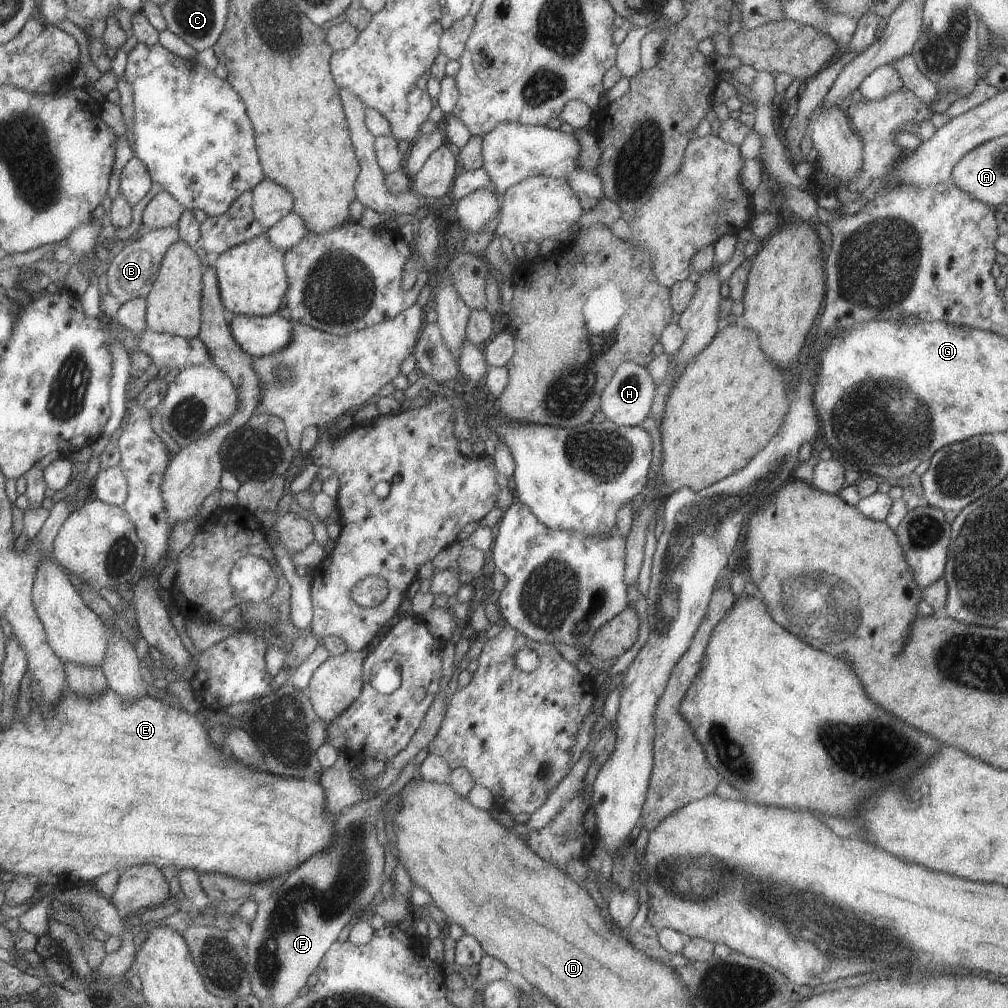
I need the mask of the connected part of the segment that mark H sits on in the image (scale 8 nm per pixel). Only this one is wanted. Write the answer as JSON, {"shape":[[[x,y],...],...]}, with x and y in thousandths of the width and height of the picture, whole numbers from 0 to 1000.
{"shape":[[[622,358],[610,366],[595,393],[595,408],[600,415],[613,422],[630,423],[644,411],[650,380],[641,364]]]}

